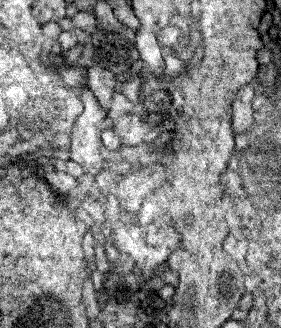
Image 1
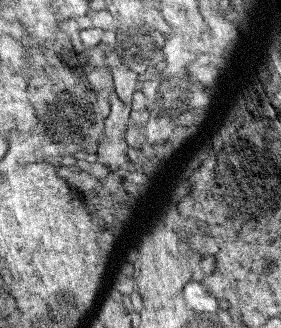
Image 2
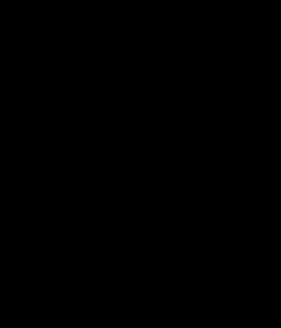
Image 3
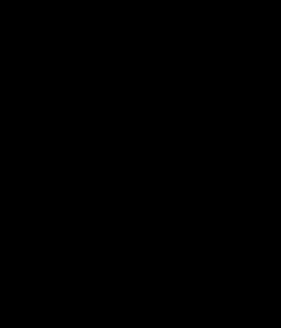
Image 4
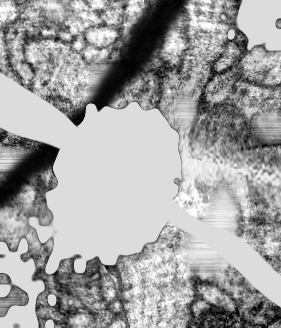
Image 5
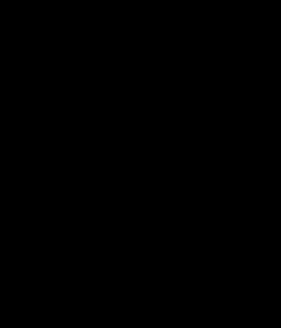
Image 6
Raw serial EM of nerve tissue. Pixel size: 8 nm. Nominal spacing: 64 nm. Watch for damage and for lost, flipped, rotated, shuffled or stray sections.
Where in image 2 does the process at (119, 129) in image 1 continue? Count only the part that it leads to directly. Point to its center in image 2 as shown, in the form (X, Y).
(155, 132)

